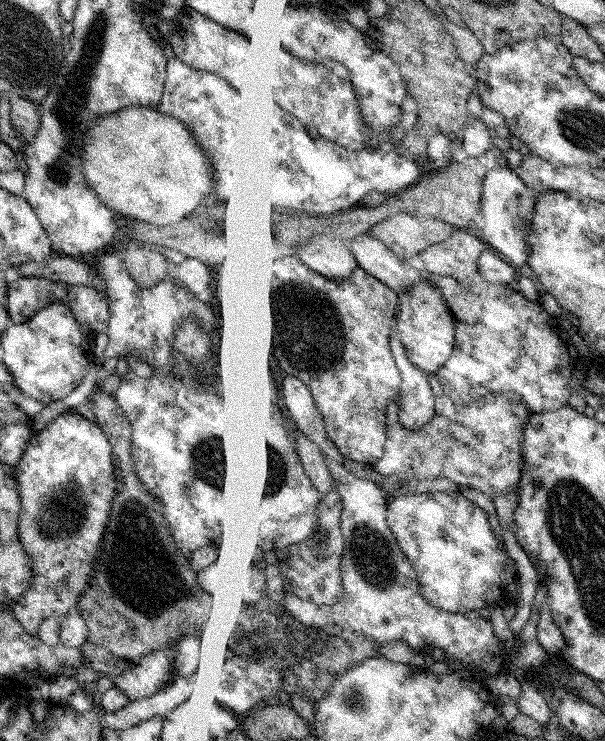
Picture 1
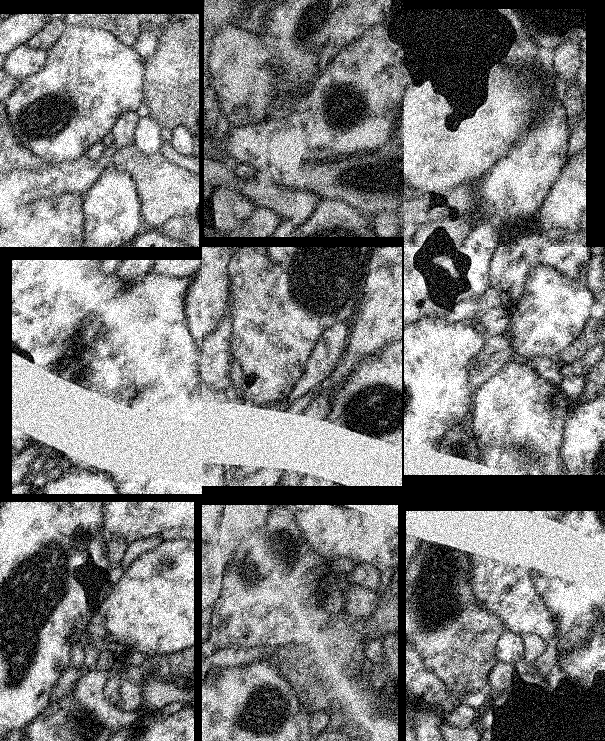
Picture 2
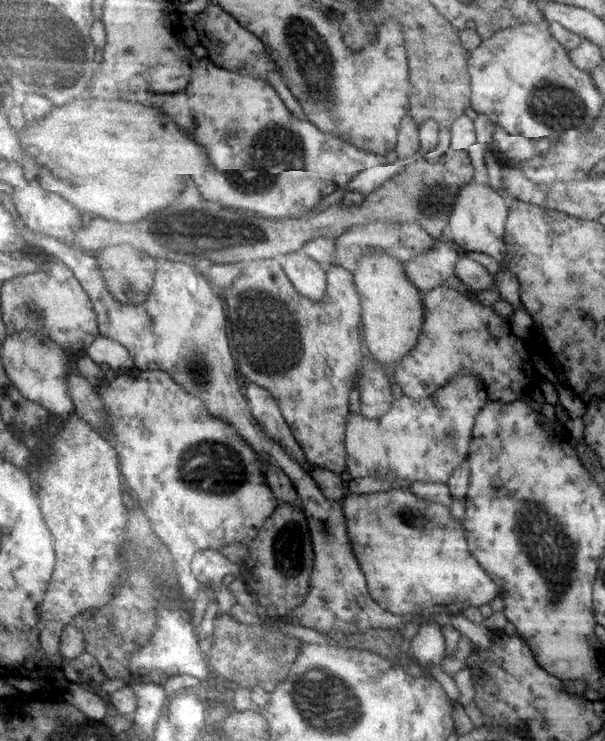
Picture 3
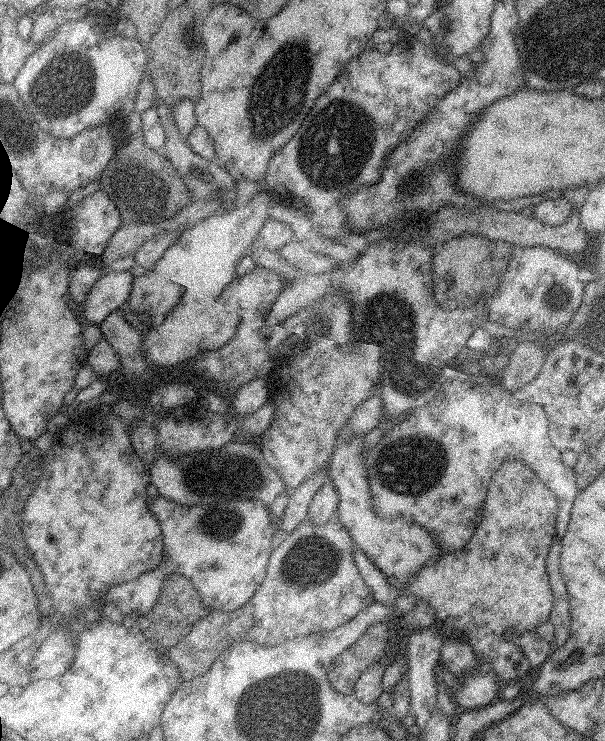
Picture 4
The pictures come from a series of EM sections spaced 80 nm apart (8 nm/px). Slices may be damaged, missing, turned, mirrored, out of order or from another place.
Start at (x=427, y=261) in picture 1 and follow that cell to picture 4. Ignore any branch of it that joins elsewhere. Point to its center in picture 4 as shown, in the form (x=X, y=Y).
(x=156, y=293)

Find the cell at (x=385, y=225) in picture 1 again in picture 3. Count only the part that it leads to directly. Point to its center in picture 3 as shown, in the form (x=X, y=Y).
(x=407, y=241)

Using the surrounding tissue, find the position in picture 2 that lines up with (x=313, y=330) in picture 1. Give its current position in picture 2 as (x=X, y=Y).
(x=317, y=271)

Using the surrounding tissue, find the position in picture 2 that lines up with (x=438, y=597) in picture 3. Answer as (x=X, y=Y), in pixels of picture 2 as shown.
(x=143, y=640)

